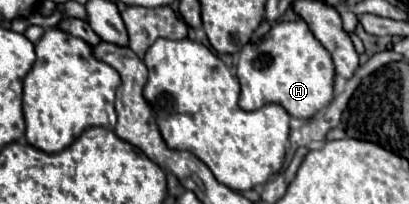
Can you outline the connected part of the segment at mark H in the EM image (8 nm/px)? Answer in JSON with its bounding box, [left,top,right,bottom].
[237,20,335,120]

